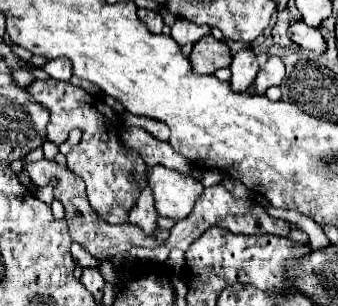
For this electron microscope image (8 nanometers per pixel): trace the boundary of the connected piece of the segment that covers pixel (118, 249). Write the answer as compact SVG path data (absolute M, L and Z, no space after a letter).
M40 160L40 162L30 162L26 164L26 170L32 178L34 184L38 186L52 186L54 188L54 198L60 200L66 208L66 222L72 234L72 240L82 244L94 258L98 260L110 260L114 256L122 256L126 254L132 246L146 246L146 248L156 248L164 242L158 242L156 236L148 236L144 234L142 228L138 228L132 222L124 222L124 224L108 224L106 220L102 220L90 206L88 196L86 196L86 186L84 180L76 174L72 174L68 168L56 164L54 160Z

